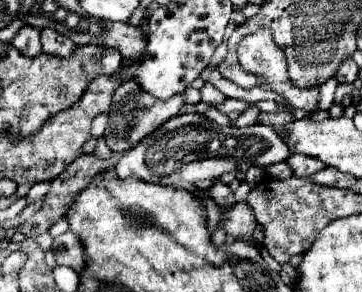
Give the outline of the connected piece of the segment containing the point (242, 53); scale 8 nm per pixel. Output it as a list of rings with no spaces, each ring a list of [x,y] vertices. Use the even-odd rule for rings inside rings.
[[[263,26],[247,36],[241,38],[239,46],[237,46],[237,60],[241,64],[241,68],[253,76],[257,76],[257,86],[271,90],[275,94],[279,94],[281,98],[285,98],[291,106],[307,110],[307,112],[317,112],[319,110],[319,86],[313,88],[297,88],[287,74],[287,56],[283,52],[283,48],[279,48],[273,40],[273,32],[271,28]]]

